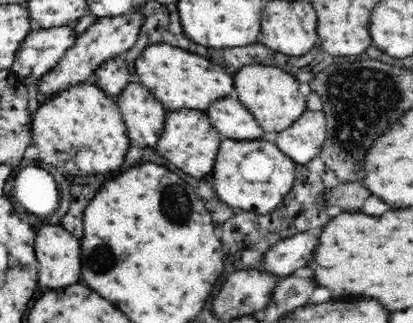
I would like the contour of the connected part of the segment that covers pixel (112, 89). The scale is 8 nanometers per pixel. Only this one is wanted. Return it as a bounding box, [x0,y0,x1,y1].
[91,57,130,98]

